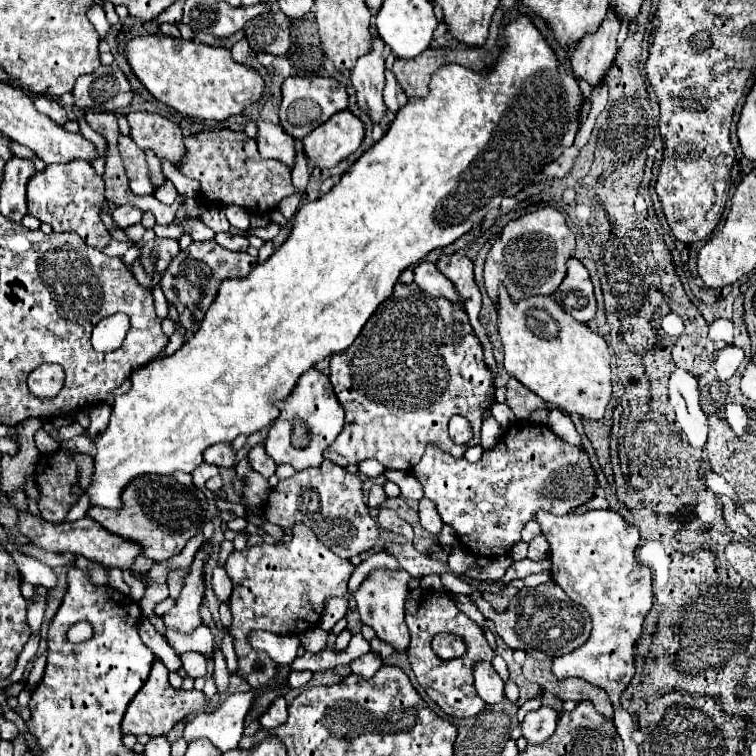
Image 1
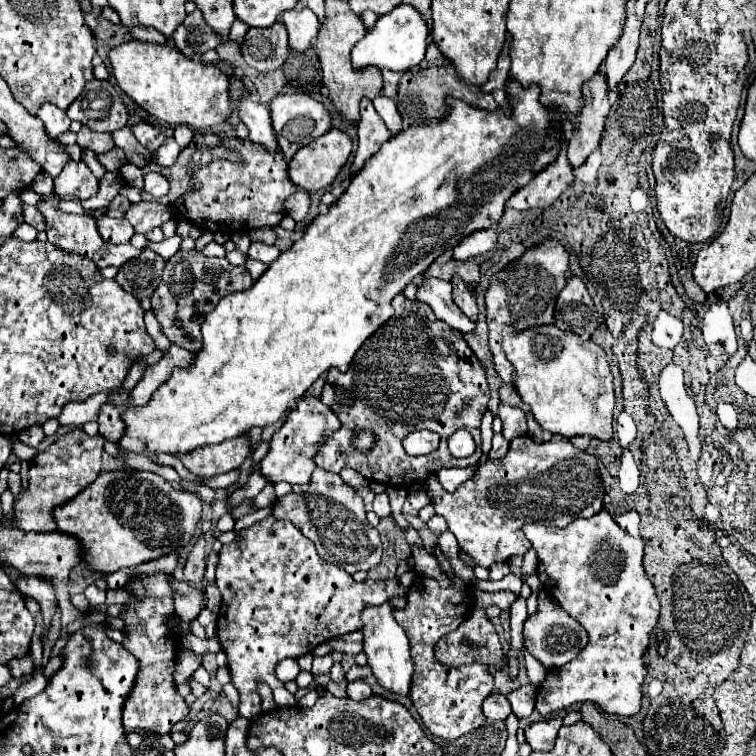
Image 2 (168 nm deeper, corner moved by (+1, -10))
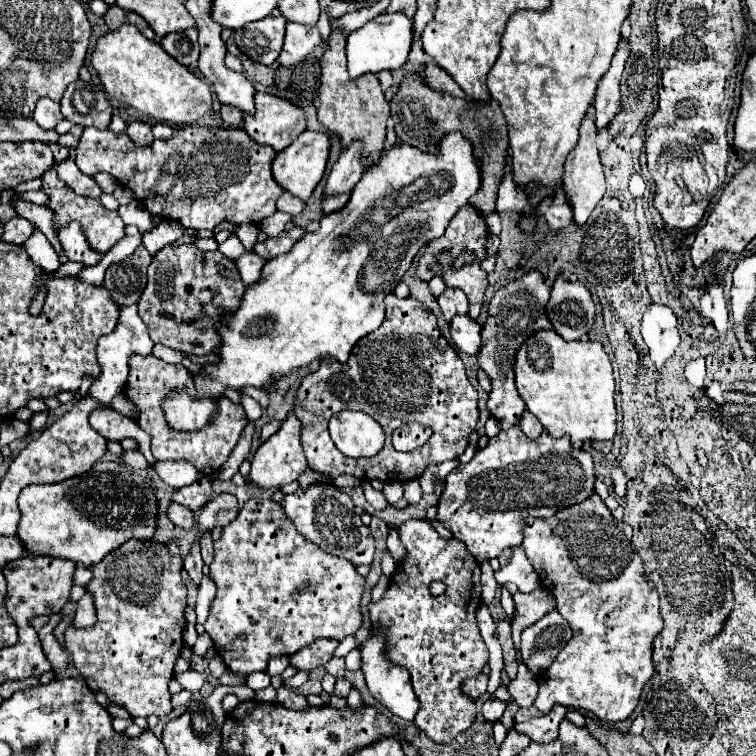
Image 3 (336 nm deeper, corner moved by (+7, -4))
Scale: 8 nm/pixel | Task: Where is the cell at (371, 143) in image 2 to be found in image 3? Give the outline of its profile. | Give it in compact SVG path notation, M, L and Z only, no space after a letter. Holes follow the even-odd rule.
M353 142L349 148L341 152L339 160L333 164L329 172L323 198L331 198L335 194L349 194L355 188L355 184L361 180L365 172L365 168L361 166L361 150L363 144Z

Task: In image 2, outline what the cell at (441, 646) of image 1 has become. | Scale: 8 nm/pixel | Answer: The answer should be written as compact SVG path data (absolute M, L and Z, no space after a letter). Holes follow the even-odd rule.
M475 608L471 612L469 618L465 618L461 622L461 626L453 632L449 632L447 636L443 636L437 644L435 644L435 658L437 662L441 662L443 666L447 668L457 668L457 666L463 666L463 664L473 664L473 662L479 662L479 664L495 664L495 666L501 666L501 660L503 660L503 650L501 650L501 642L497 638L497 632L493 628L493 624L487 620L485 616L485 610L481 608Z

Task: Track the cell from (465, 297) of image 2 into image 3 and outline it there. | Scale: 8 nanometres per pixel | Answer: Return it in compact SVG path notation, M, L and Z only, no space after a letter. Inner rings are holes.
M445 288L445 292L437 298L437 302L447 324L451 322L453 316L467 314L467 296L459 288Z

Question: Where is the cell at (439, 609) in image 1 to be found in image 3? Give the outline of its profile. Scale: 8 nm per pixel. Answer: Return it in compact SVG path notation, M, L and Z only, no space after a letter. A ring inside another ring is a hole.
M407 520L399 526L399 540L407 550L407 560L397 564L395 574L391 576L389 588L379 602L369 602L371 630L385 636L387 658L403 666L411 674L413 690L421 702L421 708L415 716L415 724L431 740L447 744L455 740L475 722L475 702L461 692L461 682L481 674L483 666L489 662L489 652L481 637L475 612L481 606L481 570L479 562L467 552L467 546L457 538L441 538L437 530L425 520ZM431 582L443 582L447 586L443 596L433 596L429 592Z

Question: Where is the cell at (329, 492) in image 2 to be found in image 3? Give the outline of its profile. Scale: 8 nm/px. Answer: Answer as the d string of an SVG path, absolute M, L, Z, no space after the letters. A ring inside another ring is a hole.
M313 484L307 490L297 490L295 494L285 496L281 502L287 516L293 520L295 528L307 536L307 540L319 544L325 552L331 552L335 556L343 556L351 560L355 566L359 564L371 564L373 562L373 536L369 526L361 522L361 518L353 510L353 502L347 494L343 494L333 484Z

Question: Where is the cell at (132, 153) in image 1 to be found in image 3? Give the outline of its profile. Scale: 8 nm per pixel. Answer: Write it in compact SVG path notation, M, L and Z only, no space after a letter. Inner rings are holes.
M187 126L189 130L175 132L169 140L155 140L151 146L139 147L128 137L126 132L116 134L109 129L97 130L85 127L79 144L75 148L75 164L84 174L94 176L105 172L119 180L125 188L133 190L135 198L153 214L161 218L175 220L185 228L207 228L213 230L219 222L227 220L233 224L259 224L263 218L275 214L275 202L283 194L283 188L275 184L271 176L271 162L275 150L271 146L255 144L243 128L209 128L209 126ZM125 164L125 166L123 166ZM163 180L163 192L159 194L157 184Z

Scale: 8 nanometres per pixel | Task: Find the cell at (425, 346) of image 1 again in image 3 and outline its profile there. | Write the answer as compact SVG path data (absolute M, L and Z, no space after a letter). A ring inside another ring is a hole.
M393 294L385 296L387 316L379 330L361 338L345 364L335 362L331 358L323 358L321 366L307 374L295 396L295 416L301 420L301 442L305 456L309 460L309 468L317 472L325 472L331 478L339 474L351 474L359 480L379 480L379 482L403 482L403 476L419 478L429 464L439 464L445 460L455 460L463 454L467 446L469 434L475 430L479 420L477 410L477 390L471 386L465 374L465 366L459 360L455 348L441 336L437 328L437 320L431 310L427 310L419 300L413 298L397 298ZM403 398L417 400L415 408L427 408L431 400L431 412L441 414L435 420L427 422L423 416L431 416L431 412L415 412L411 414L411 422L419 422L423 426L433 428L431 438L413 452L397 452L391 444L391 428L395 414L403 414ZM341 410L361 410L371 414L383 428L387 428L385 446L373 458L347 458L343 456L327 432L327 422L333 414Z

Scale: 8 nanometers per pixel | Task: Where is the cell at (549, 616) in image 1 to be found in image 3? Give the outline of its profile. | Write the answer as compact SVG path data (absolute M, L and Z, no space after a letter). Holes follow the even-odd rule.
M557 610L547 612L533 626L523 630L521 660L533 674L541 674L553 664L553 660L569 640L569 622Z

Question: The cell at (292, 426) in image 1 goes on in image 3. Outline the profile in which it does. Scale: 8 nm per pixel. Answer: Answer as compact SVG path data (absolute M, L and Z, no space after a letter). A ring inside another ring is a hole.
M289 412L287 420L281 424L281 428L257 448L257 452L251 460L249 482L253 482L255 486L259 486L263 490L271 490L271 488L281 488L281 486L297 480L307 468L307 458L303 454L299 434L301 434L301 422L297 420L297 416L293 412Z

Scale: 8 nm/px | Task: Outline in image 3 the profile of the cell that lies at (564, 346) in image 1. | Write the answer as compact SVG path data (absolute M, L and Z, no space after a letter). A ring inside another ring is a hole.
M541 330L517 352L515 382L527 410L537 416L553 438L569 436L575 444L585 440L611 440L615 436L613 368L599 342L565 342L555 330Z

